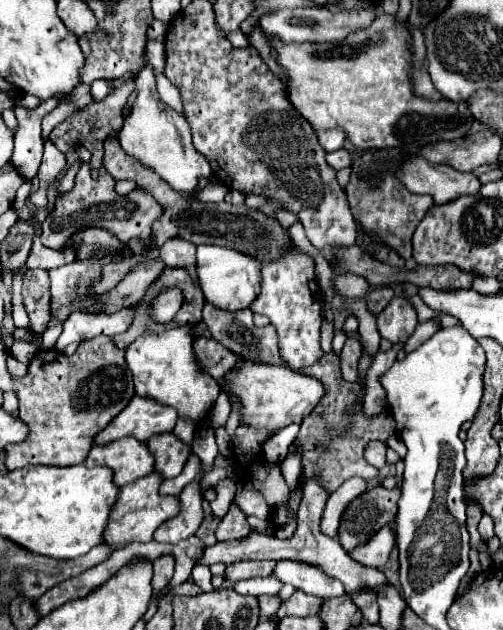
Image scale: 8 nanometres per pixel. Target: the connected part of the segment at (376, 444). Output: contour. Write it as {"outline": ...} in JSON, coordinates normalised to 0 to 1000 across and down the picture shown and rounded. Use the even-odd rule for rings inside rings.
{"outline":[[[740,700],[724,713],[724,729],[744,738],[748,744],[759,744],[767,738],[767,706],[755,700]]]}

